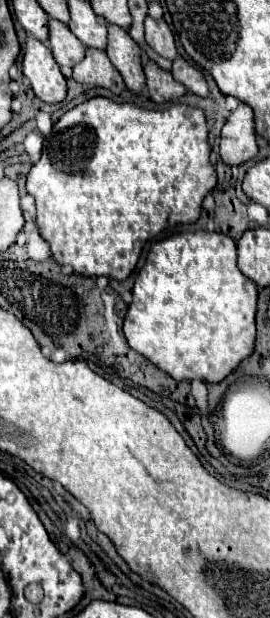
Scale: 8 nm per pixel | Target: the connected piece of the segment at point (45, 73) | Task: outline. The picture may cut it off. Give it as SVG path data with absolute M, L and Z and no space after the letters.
M26 37L24 75L30 79L32 91L46 103L60 103L66 97L66 79L56 65L52 51L36 37Z

